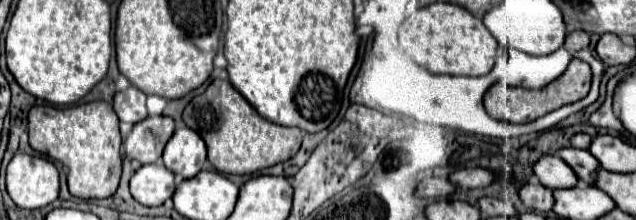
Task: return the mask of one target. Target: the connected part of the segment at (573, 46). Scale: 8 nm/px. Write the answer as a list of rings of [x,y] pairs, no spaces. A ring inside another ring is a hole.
[[[569,31],[567,39],[565,39],[565,49],[575,53],[579,49],[589,47],[589,43],[591,43],[591,35],[589,33],[585,33],[585,31]]]

